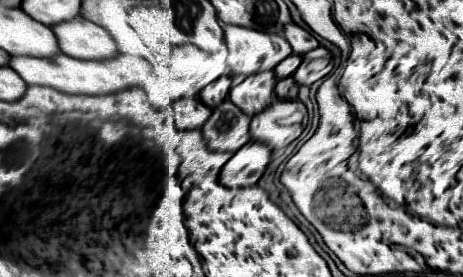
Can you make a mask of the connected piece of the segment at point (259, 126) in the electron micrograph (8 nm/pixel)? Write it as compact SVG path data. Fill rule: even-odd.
M273 97L271 105L265 107L259 115L253 117L251 121L251 139L261 141L269 145L271 149L285 149L293 139L297 139L303 131L303 127L291 125L291 127L281 127L279 121L289 117L293 111L305 111L301 101L283 101L279 97Z

